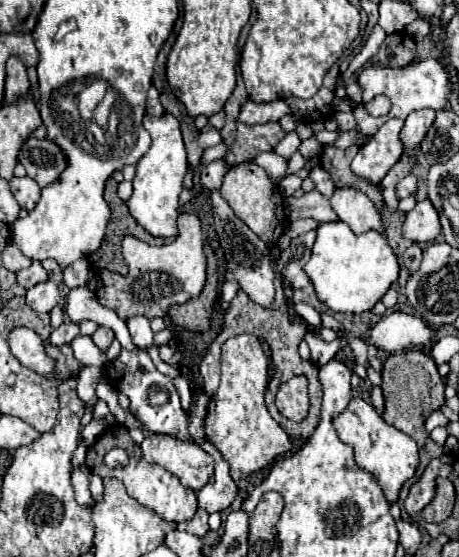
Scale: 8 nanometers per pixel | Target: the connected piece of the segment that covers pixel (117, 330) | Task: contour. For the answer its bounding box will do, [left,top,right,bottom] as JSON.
[65,287,135,349]

